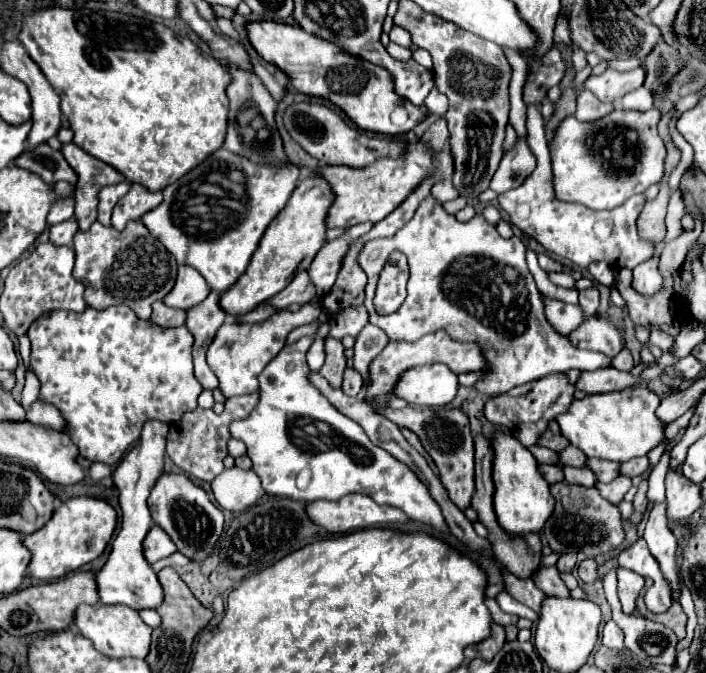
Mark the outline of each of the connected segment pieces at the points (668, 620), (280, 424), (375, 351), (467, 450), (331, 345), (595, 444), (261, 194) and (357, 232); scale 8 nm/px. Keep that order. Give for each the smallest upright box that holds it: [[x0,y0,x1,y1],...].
[[636,578,687,640],[230,325,446,531],[352,323,390,383],[374,407,474,509],[318,339,346,389],[556,387,666,461],[142,149,300,293],[310,223,372,295]]

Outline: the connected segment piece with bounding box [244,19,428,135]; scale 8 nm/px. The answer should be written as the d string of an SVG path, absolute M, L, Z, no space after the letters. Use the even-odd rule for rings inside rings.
M262 19L246 23L244 29L254 51L264 61L284 71L290 79L290 85L296 91L310 97L328 99L332 105L340 107L364 131L402 135L414 129L428 113L424 105L416 107L394 93L392 79L386 69L364 63L360 57L344 53L338 45L314 37L304 29L300 29L298 25Z

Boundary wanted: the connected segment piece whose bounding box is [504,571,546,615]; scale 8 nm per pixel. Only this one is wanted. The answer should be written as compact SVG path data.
M504 571L504 585L506 591L520 603L524 603L526 607L530 607L532 611L536 611L540 615L540 603L544 601L544 593L540 589L536 589L532 579L518 579L512 573Z

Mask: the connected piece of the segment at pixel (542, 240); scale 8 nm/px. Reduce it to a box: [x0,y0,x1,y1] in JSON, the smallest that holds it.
[498,104,656,269]

